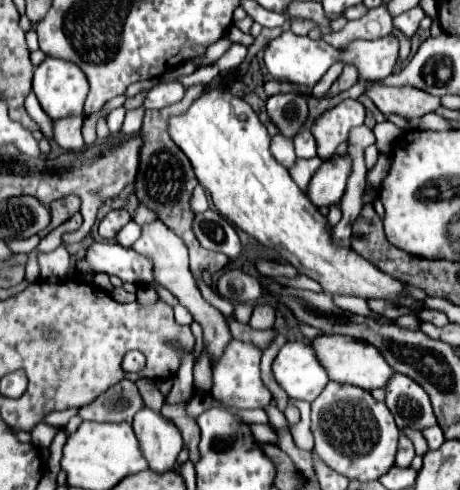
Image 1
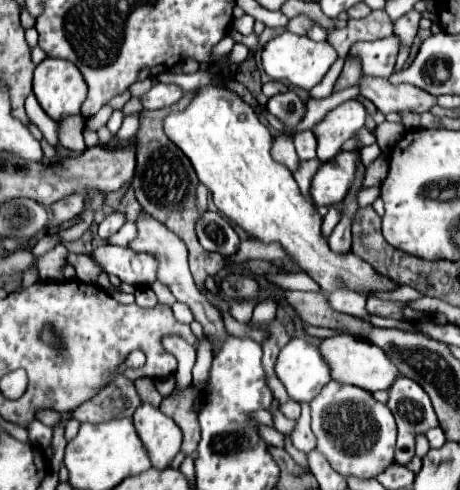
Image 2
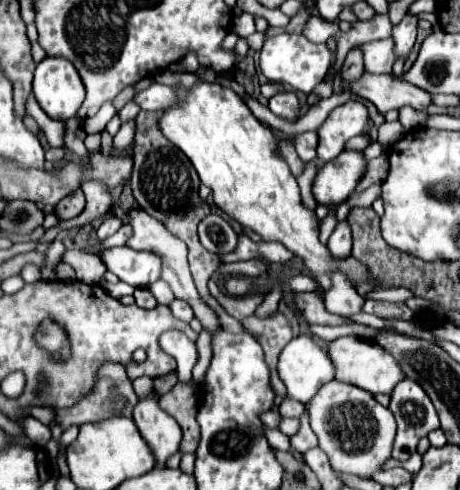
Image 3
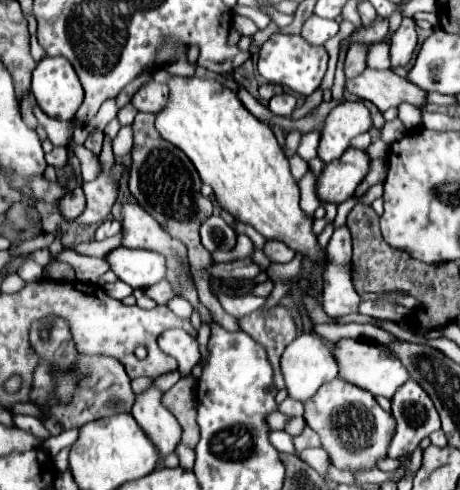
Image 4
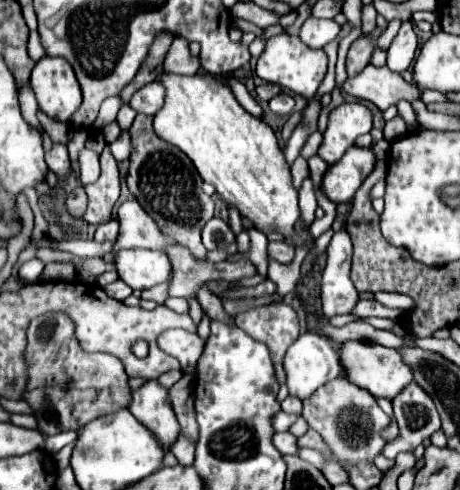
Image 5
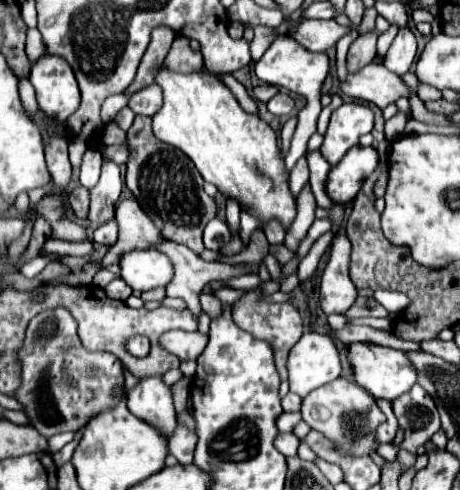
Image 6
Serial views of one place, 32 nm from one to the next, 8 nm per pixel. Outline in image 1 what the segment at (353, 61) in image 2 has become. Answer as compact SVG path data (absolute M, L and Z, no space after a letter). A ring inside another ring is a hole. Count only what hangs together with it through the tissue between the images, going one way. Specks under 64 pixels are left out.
M346 64L346 66L344 66L344 72L340 74L340 78L332 84L332 88L330 88L330 92L328 92L328 98L334 96L334 94L340 94L342 90L348 90L348 88L354 86L358 80L360 80L358 68L352 66L352 64Z

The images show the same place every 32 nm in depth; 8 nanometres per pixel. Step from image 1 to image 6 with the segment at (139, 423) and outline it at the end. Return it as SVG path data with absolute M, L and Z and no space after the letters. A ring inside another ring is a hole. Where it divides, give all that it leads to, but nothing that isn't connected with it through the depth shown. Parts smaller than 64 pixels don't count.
M144 376L134 388L126 390L130 412L158 426L164 436L172 436L176 428L176 412L172 402L172 390L162 376Z

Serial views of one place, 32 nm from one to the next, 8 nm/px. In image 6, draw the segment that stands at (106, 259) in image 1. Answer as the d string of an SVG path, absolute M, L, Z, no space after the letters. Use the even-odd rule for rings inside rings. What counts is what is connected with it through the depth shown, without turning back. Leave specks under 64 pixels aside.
M132 250L120 262L122 280L134 290L152 290L168 286L174 278L172 260L158 250Z

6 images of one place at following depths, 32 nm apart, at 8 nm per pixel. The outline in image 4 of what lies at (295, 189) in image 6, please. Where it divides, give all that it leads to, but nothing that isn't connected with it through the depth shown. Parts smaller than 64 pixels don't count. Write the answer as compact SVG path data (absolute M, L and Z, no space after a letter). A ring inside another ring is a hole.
M296 156L296 158L290 160L290 168L292 168L292 176L294 176L294 180L300 182L300 178L308 172L308 162L302 160L300 156Z

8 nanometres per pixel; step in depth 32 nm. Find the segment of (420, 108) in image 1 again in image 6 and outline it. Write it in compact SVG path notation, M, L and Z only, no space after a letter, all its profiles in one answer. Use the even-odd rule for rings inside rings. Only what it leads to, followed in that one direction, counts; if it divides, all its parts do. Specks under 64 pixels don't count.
M368 64L362 70L348 72L346 80L340 82L340 92L356 100L366 100L378 108L386 108L400 96L410 96L410 90L400 76L388 72L382 64Z

